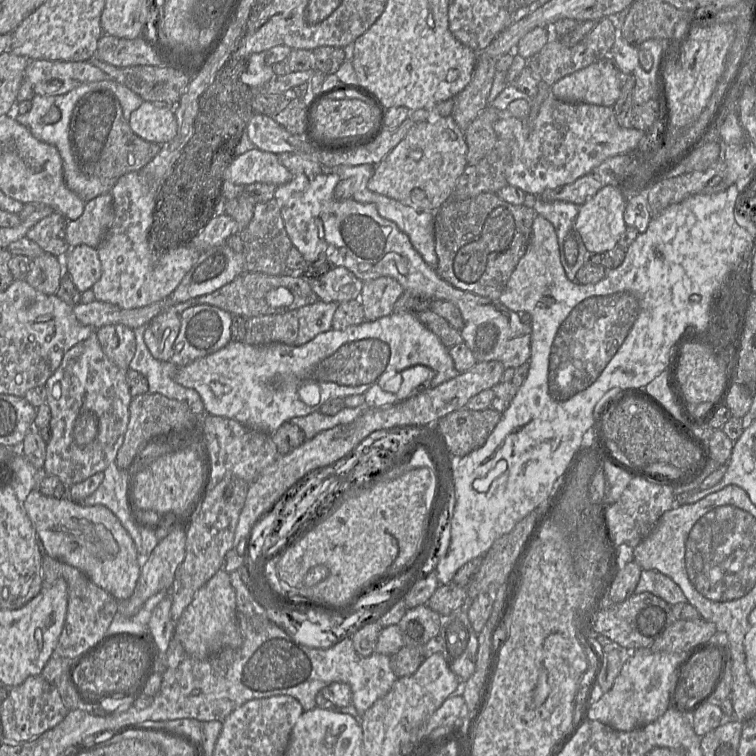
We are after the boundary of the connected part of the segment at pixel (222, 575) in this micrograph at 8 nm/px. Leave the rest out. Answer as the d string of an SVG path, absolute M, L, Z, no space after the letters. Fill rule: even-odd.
M221 569L195 594L175 625L174 637L185 651L197 659L206 659L224 648L239 648L243 643L237 613L236 594L230 574Z

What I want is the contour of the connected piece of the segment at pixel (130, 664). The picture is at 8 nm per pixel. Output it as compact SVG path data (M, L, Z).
M130 639L111 641L75 668L74 687L81 694L93 697L133 697L142 688L151 671L151 657L141 642Z

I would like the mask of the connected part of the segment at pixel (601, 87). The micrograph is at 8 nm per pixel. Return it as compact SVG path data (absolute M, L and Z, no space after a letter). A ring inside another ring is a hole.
M602 59L560 79L551 86L551 93L563 102L613 107L620 97L621 75L622 73L611 59Z

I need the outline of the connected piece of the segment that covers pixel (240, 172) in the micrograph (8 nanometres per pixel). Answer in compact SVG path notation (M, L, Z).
M254 149L235 156L224 172L227 185L246 186L263 182L279 186L288 183L292 173L281 163L278 155Z

